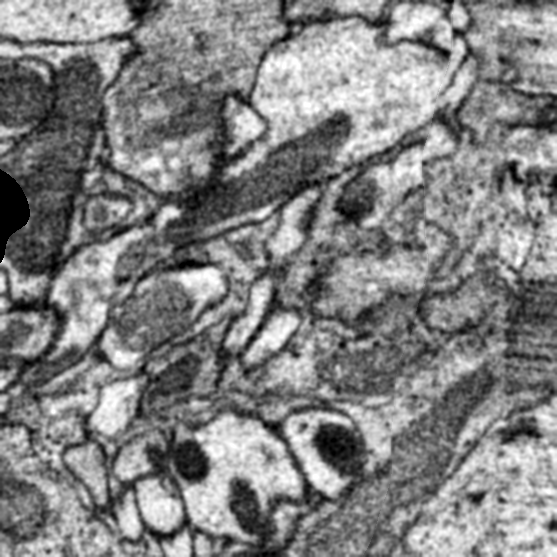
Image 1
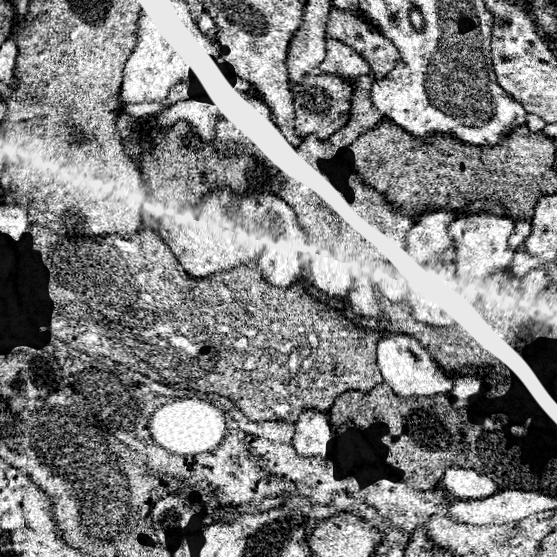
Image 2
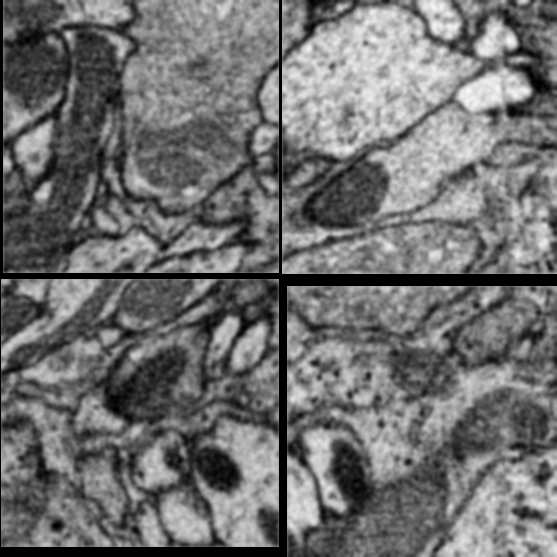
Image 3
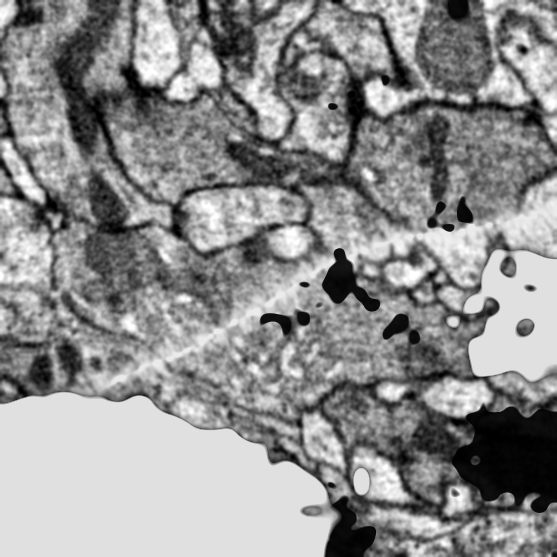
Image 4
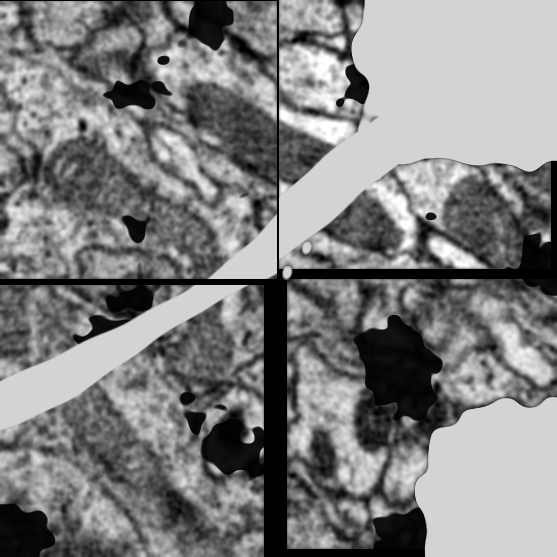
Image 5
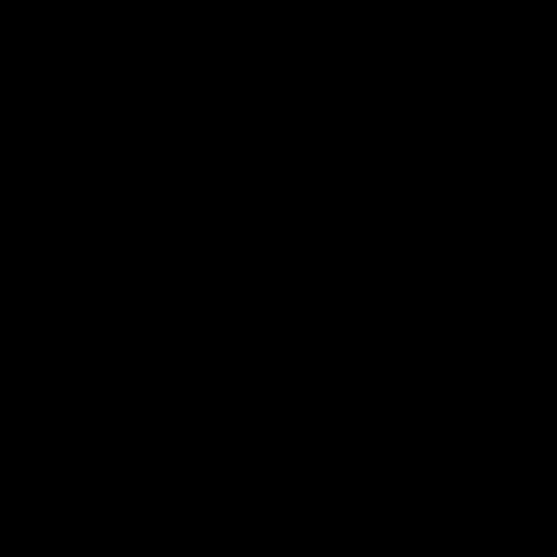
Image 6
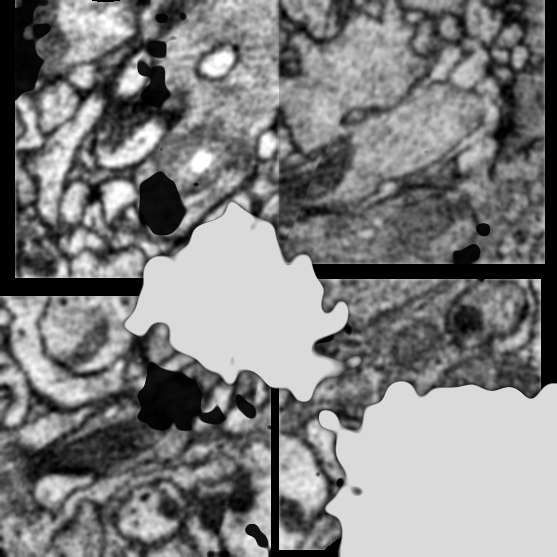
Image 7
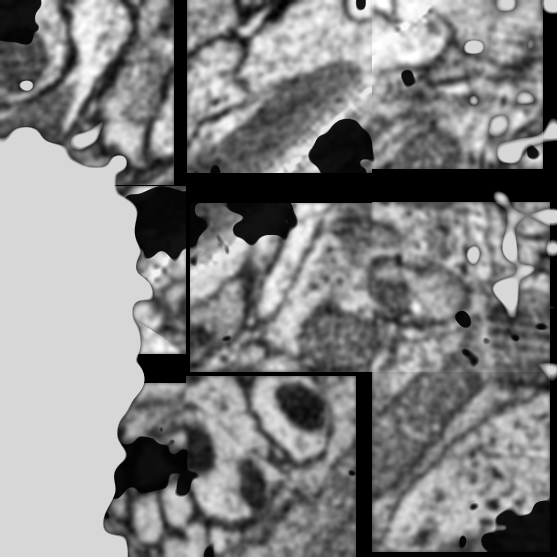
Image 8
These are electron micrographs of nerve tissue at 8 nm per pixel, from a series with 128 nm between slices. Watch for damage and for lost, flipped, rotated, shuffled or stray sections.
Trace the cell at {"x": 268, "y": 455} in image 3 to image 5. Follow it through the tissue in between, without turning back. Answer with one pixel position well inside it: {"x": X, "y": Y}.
{"x": 342, "y": 427}

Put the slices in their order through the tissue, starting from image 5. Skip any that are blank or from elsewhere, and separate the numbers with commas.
5, 8, 1, 3, 7, 2, 4

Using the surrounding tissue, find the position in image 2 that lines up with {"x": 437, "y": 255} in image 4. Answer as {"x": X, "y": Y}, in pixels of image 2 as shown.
{"x": 444, "y": 252}

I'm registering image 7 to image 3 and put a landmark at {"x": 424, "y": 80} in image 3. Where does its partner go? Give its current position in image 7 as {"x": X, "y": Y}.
{"x": 408, "y": 55}

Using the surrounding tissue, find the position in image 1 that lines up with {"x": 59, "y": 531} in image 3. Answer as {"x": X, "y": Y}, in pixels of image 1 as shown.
{"x": 52, "y": 538}

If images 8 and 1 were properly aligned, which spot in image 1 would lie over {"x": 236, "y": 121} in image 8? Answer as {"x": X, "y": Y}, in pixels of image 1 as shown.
{"x": 257, "y": 150}

